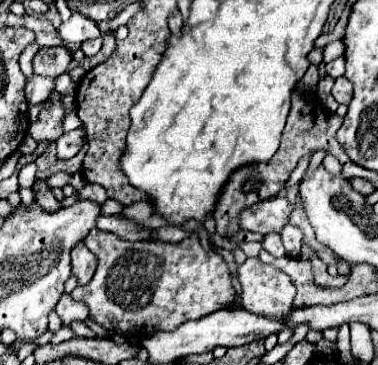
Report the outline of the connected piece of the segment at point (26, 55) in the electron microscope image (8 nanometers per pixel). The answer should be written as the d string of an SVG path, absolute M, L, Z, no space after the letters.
M32 43L28 45L21 53L20 68L26 76L30 76L31 74L33 74L33 67L32 67L33 57L40 50L40 48L41 47L38 44Z

